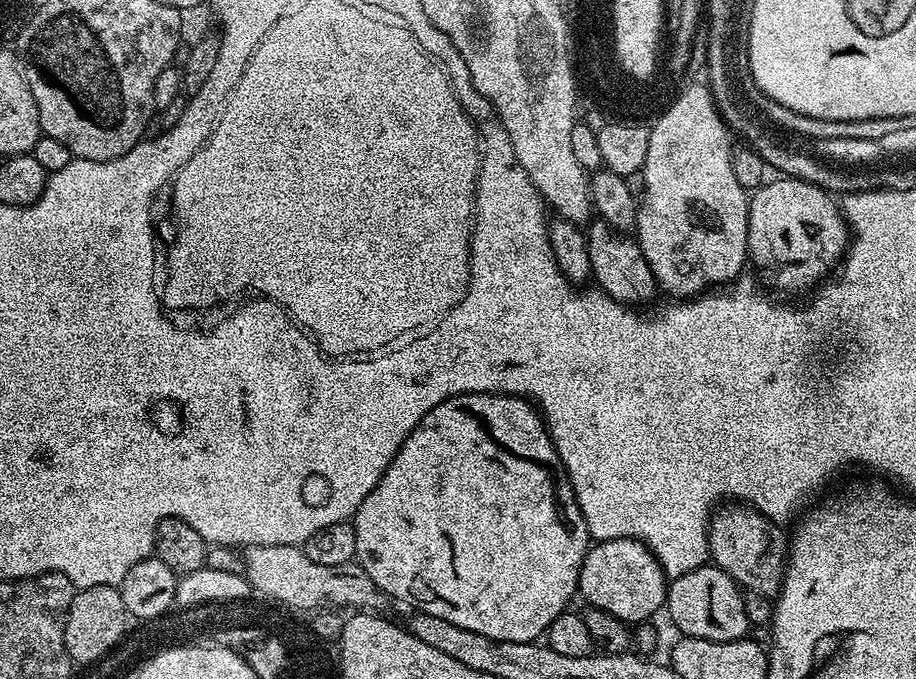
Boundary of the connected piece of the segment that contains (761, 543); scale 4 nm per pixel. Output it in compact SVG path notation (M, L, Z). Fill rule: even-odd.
M728 502L711 513L708 525L708 555L741 589L757 596L775 597L784 580L789 545L777 525L743 502Z

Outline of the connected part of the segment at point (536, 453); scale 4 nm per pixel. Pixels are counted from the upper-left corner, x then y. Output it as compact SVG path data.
M475 392L451 396L430 410L414 426L414 430L402 442L398 454L386 466L378 486L366 494L362 506L358 506L354 517L356 529L356 560L374 578L374 582L385 597L401 600L409 604L409 609L426 614L434 614L434 618L446 618L446 622L454 622L454 626L462 626L462 630L474 630L474 634L486 634L486 638L505 640L506 642L539 641L554 622L569 607L568 599L575 597L580 582L580 563L590 547L588 527L582 518L582 510L576 501L572 483L564 471L564 464L558 458L548 429L544 427L544 418L529 401L522 396L502 396L494 392Z

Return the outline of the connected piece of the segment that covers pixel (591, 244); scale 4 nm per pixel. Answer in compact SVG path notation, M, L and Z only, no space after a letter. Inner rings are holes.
M593 219L587 225L588 253L592 267L591 279L595 287L614 298L620 304L629 306L648 306L658 294L658 285L646 258L640 249L640 243L631 235L616 232L605 220Z

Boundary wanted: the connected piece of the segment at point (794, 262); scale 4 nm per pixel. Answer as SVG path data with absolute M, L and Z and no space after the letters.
M791 178L770 182L770 186L762 186L751 193L748 255L751 263L760 267L759 279L769 289L807 293L843 261L850 243L850 229L841 205L832 200L835 199L823 188Z

